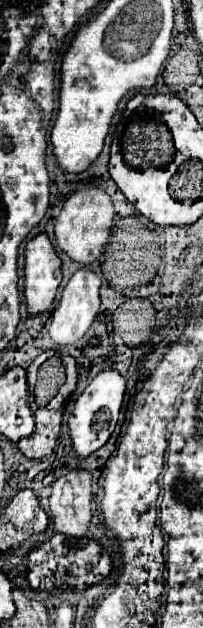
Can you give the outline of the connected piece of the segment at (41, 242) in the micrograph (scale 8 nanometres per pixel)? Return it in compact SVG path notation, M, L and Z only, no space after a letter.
M45 232L25 244L25 302L29 314L49 310L61 284L61 260Z

